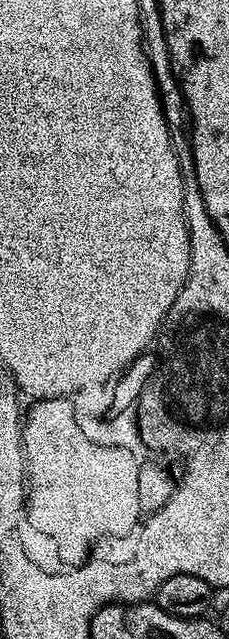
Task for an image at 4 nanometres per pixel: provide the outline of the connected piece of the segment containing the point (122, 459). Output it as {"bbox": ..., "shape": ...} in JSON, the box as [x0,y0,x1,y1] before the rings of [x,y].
{"bbox":[24,397,142,570],"shape":[[[62,397],[60,399],[46,399],[41,402],[40,406],[37,406],[36,410],[30,411],[32,418],[28,422],[28,430],[26,430],[26,442],[24,446],[28,447],[30,452],[29,457],[26,460],[27,477],[32,482],[32,500],[30,500],[30,522],[32,524],[24,524],[24,546],[26,546],[26,552],[30,554],[30,558],[40,564],[44,570],[60,570],[58,564],[64,562],[66,564],[74,564],[78,562],[82,556],[84,556],[84,550],[89,547],[90,544],[90,520],[134,520],[142,516],[139,508],[139,486],[136,486],[136,468],[130,460],[130,456],[126,452],[112,452],[110,456],[94,446],[90,446],[88,436],[85,432],[85,427],[81,424],[81,421],[76,418],[74,408],[72,406],[73,401],[71,399]]]}

